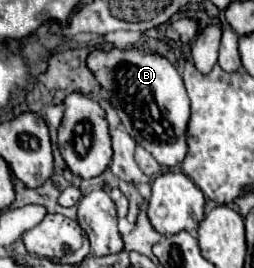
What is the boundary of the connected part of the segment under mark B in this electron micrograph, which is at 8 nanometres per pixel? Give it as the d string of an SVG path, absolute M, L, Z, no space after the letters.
M113 47L111 51L103 49L93 49L87 57L87 67L97 79L97 83L109 91L111 95L111 105L117 111L125 131L143 147L147 149L163 167L175 167L177 163L183 161L187 153L187 141L185 141L185 129L189 121L189 97L183 85L183 79L179 71L173 67L173 63L157 53L145 53L143 49L117 49Z

